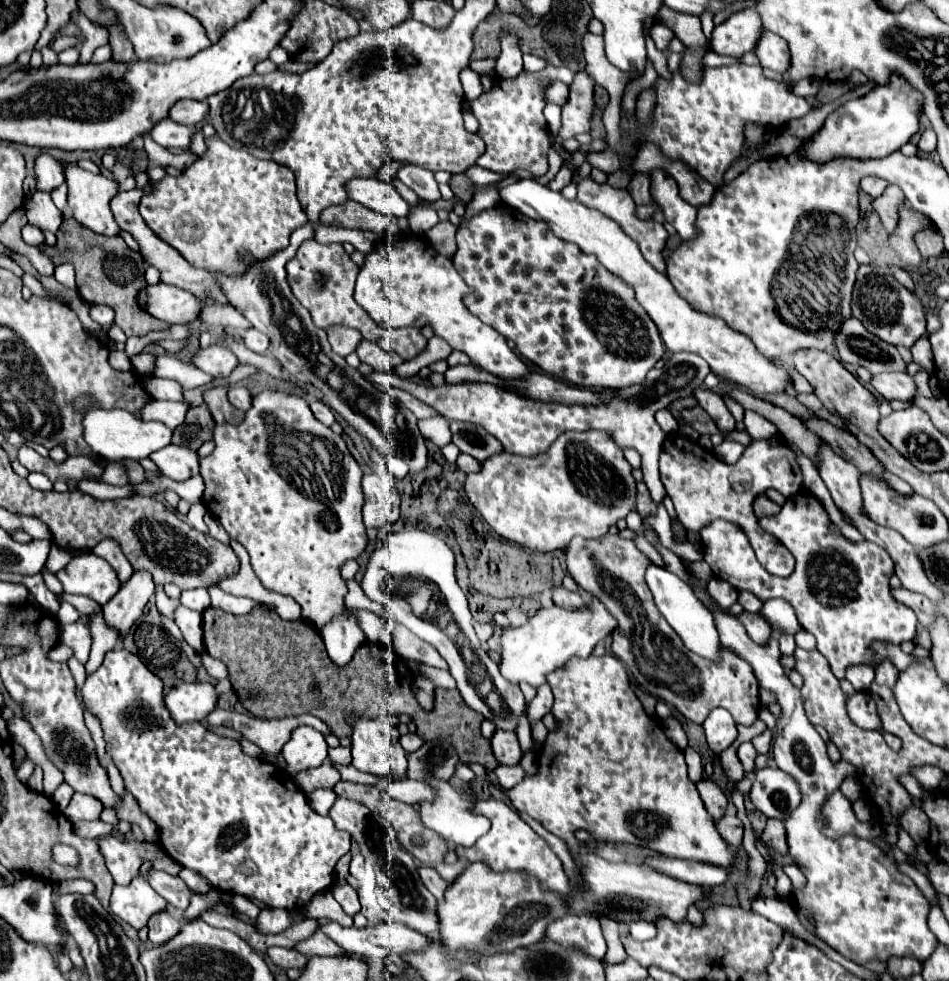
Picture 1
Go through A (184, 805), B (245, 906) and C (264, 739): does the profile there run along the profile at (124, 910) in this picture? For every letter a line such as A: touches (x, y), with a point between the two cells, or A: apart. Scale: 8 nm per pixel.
A: apart
B: apart
C: apart

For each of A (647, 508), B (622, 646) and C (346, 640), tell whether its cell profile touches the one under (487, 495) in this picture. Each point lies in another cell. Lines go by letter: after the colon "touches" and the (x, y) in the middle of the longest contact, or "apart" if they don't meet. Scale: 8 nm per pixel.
A: touches (635, 495)
B: touches (583, 538)
C: apart

